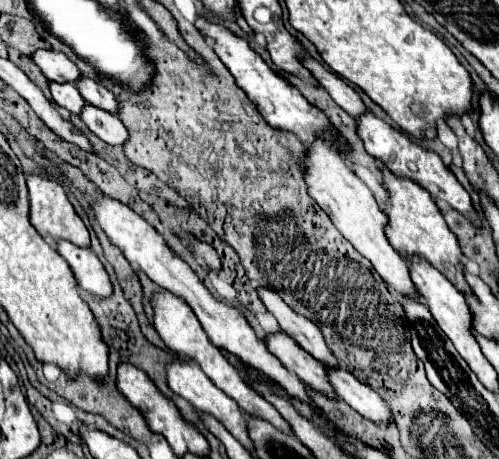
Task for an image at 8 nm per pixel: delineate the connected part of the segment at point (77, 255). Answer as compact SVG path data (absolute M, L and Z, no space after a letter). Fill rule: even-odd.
M58 240L56 250L72 268L72 274L82 290L88 290L96 296L110 296L112 284L108 280L108 274L90 248L70 244L68 240Z

